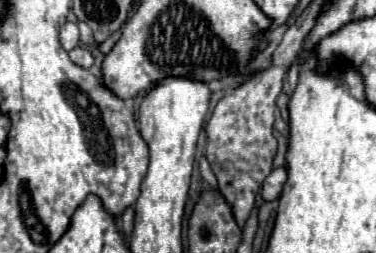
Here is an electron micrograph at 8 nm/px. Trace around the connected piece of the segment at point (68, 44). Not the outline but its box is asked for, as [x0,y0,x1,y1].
[59,23,79,51]

